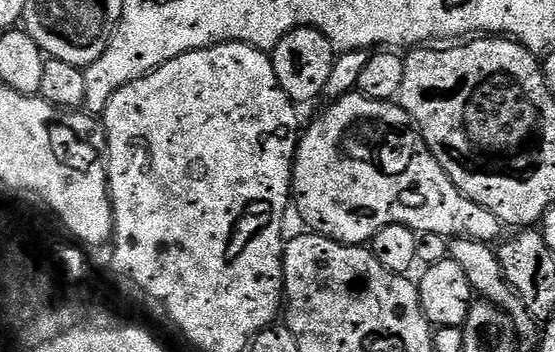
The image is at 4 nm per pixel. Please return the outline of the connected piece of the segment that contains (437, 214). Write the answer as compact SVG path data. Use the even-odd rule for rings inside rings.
M354 92L332 99L328 105L321 122L311 123L306 130L304 127L297 143L297 155L293 158L291 202L294 207L297 205L312 233L322 234L343 246L372 243L373 237L391 224L403 224L418 235L435 233L446 240L470 238L493 244L502 237L503 223L455 188L451 176L443 172L439 160L435 160L416 129L404 130L389 123L409 122L409 114L396 101L371 100Z

